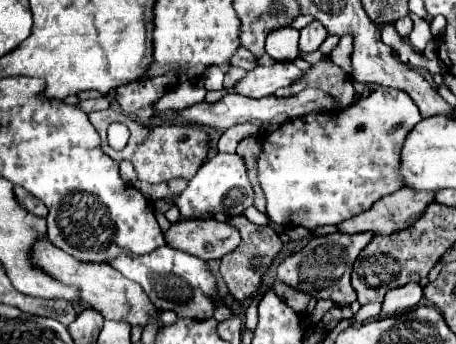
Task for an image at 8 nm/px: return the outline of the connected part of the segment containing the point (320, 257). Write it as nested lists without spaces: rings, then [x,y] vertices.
[[[333,232],[321,238],[313,238],[307,242],[303,250],[287,256],[279,264],[277,278],[293,288],[313,294],[315,298],[329,298],[335,304],[353,304],[357,300],[357,294],[351,288],[349,276],[351,276],[355,258],[371,242],[373,236],[375,236],[373,232],[361,232],[361,234],[351,234],[351,236],[343,232]]]

